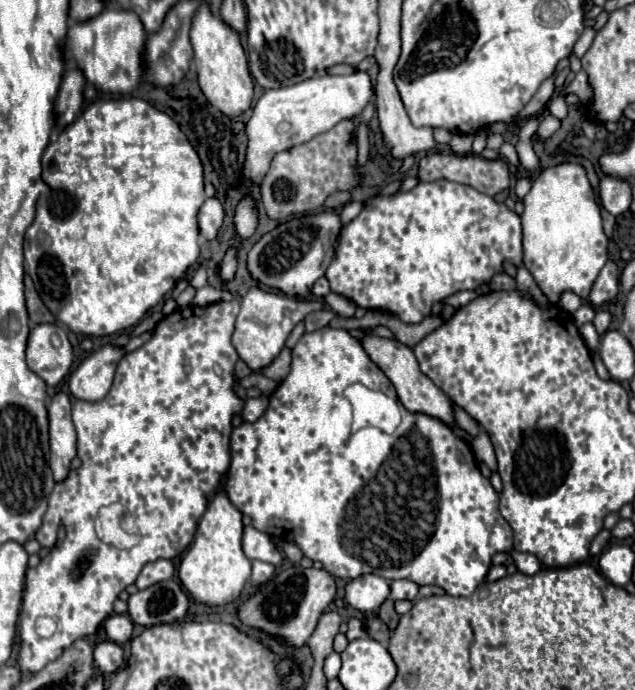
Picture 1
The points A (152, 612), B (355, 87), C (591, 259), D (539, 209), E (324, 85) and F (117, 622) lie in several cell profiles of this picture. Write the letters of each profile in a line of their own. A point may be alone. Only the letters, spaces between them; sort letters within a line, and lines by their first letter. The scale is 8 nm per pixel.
A
B E
C D
F

